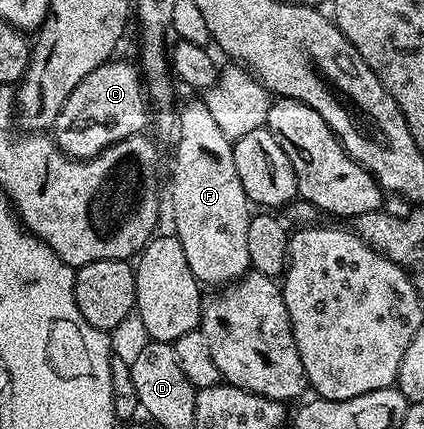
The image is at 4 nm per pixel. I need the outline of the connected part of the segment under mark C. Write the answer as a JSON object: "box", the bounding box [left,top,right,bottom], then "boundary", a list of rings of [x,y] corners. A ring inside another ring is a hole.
{"box":[51,59,151,159],"boundary":[[[110,59],[95,67],[63,103],[51,136],[68,157],[84,159],[99,155],[107,147],[142,132],[151,121],[151,105],[138,66],[129,61]]]}

